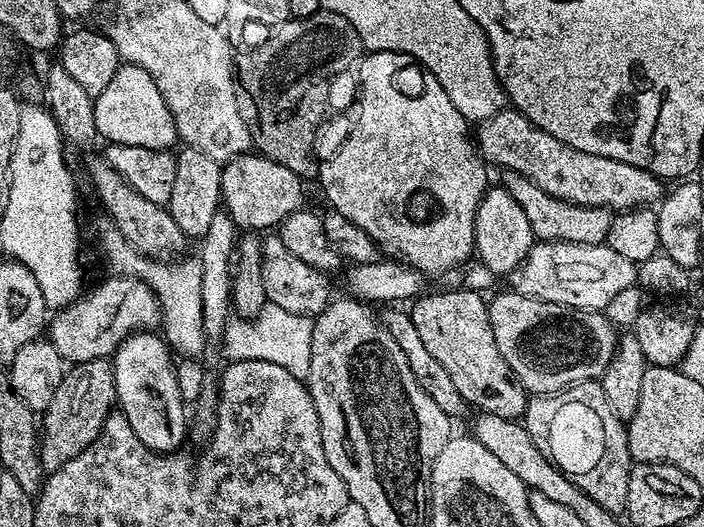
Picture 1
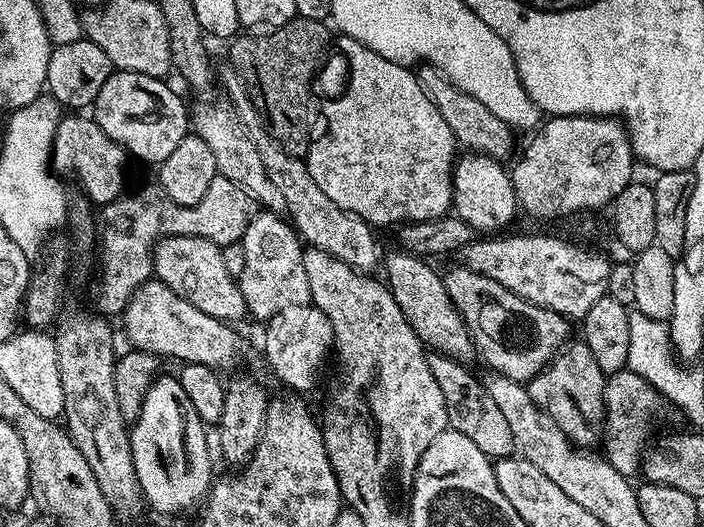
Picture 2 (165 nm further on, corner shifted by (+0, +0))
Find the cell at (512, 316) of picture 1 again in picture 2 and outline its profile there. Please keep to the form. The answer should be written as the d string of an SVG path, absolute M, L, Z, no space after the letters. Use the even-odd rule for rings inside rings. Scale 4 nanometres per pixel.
M463 266L447 273L446 280L448 293L472 333L482 360L484 356L491 371L500 372L511 380L527 382L548 367L569 343L568 320L563 311L543 304L531 304L521 296L512 295L498 282Z

